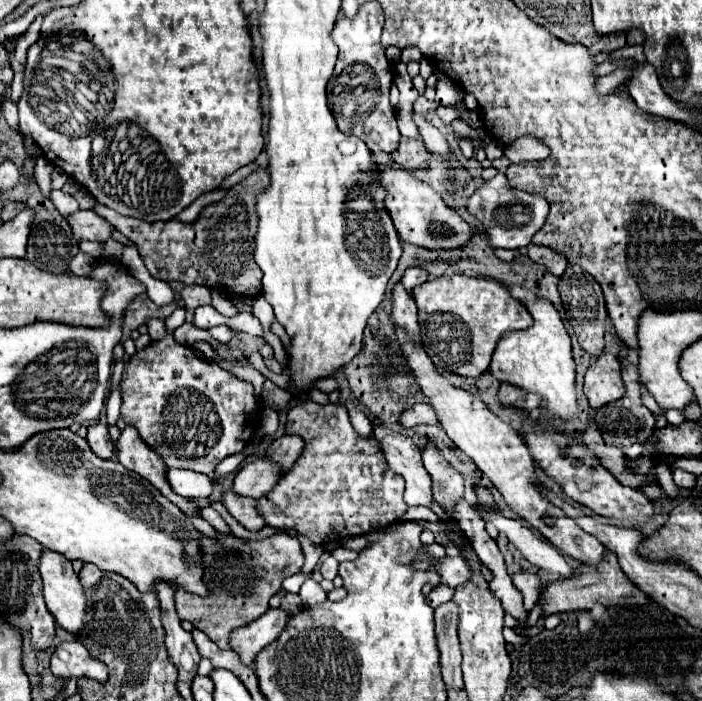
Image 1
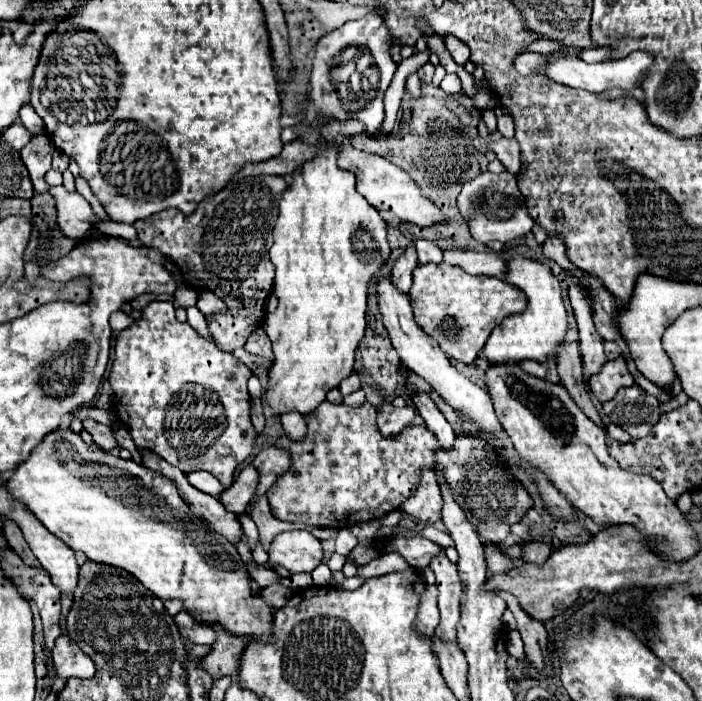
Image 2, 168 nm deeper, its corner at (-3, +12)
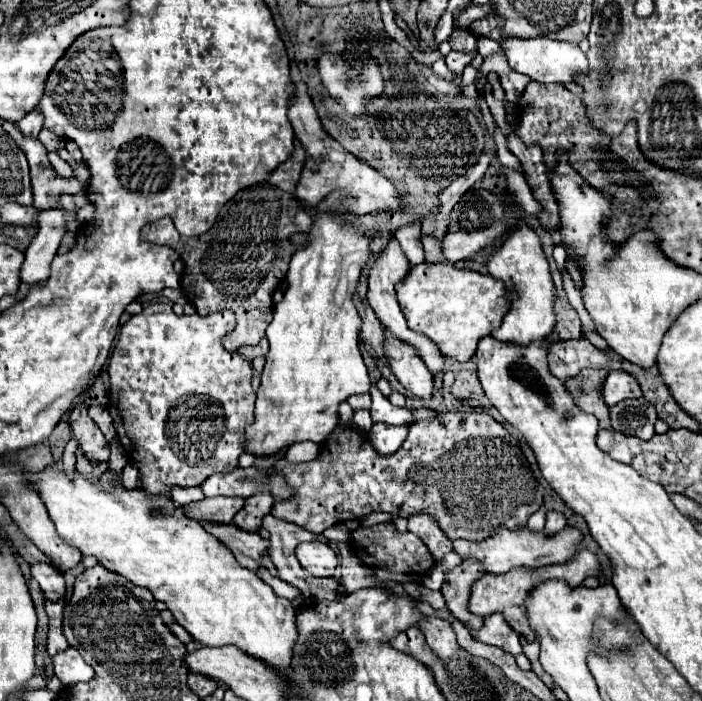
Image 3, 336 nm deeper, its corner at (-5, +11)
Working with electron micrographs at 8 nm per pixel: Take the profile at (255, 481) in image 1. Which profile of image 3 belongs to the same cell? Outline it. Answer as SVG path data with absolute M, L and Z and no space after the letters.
M214 497L202 499L198 503L186 505L186 515L196 521L214 521L214 523L230 523L238 509L244 505L244 497Z

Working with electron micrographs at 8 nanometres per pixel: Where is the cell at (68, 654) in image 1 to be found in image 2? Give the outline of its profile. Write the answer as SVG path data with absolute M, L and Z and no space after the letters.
M62 634L56 640L56 646L52 650L52 660L54 660L56 676L62 680L68 680L72 676L88 680L96 674L94 662L76 644L72 644L72 640L66 634Z

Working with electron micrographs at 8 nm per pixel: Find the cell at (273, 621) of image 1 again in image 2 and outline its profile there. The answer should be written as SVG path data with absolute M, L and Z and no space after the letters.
M216 630L216 644L210 646L210 654L200 660L200 666L214 678L232 676L238 670L238 658L248 642L228 634L226 630Z

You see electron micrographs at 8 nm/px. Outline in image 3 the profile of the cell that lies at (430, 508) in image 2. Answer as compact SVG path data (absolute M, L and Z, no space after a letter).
M426 513L412 515L408 519L408 531L416 533L426 543L426 547L430 549L436 561L442 561L452 551L452 541L444 535L434 515L426 515Z

